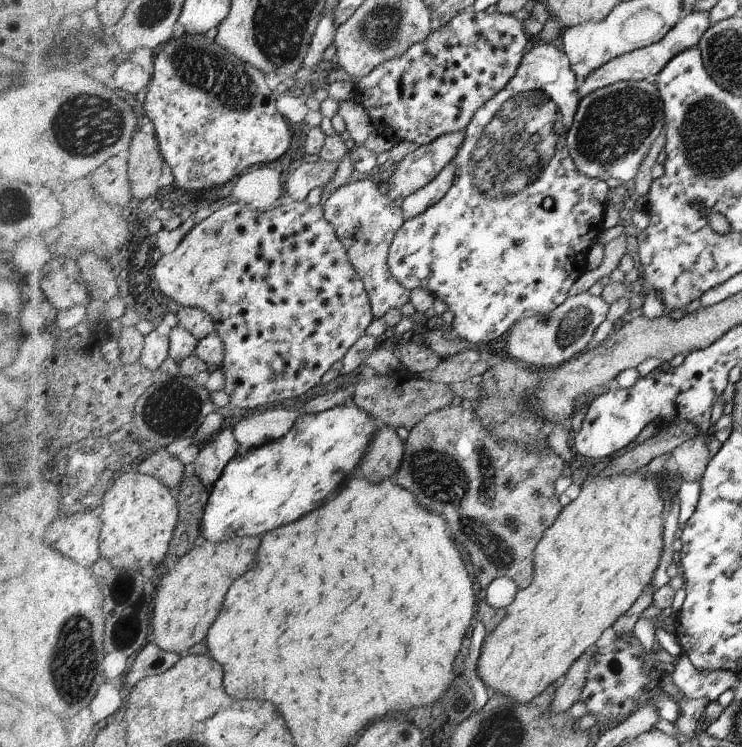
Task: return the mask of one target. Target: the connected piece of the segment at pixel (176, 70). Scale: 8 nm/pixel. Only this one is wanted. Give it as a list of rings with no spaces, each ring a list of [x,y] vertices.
[[[215,33],[208,35],[188,35],[183,34],[177,39],[174,38],[166,48],[159,53],[154,60],[155,72],[153,74],[152,82],[149,84],[149,91],[145,100],[144,109],[147,119],[152,120],[156,135],[160,140],[161,149],[165,156],[166,162],[171,167],[171,170],[176,178],[176,187],[181,187],[184,190],[210,190],[217,186],[226,186],[232,180],[236,181],[240,178],[248,168],[258,166],[258,164],[270,164],[274,160],[278,160],[290,146],[292,134],[288,128],[288,122],[280,116],[278,112],[278,97],[273,88],[269,85],[267,74],[260,70],[257,66],[242,60],[238,55],[232,54],[226,50],[217,41]]]

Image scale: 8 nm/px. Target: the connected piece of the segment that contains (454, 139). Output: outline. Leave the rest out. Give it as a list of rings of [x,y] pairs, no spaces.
[[[464,131],[443,134],[429,145],[420,145],[396,163],[396,169],[387,183],[387,195],[392,200],[403,200],[440,174],[457,156],[465,140]]]

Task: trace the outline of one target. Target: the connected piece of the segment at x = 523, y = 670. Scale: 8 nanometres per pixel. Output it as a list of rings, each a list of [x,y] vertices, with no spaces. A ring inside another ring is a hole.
[[[671,454],[661,455],[653,458],[645,467],[633,473],[616,473],[610,476],[603,474],[589,474],[583,484],[578,497],[566,505],[558,515],[552,526],[545,530],[542,539],[542,546],[538,546],[538,574],[534,574],[534,580],[530,586],[519,589],[512,601],[506,608],[506,614],[499,625],[488,635],[482,644],[481,653],[478,659],[478,674],[481,679],[489,685],[494,693],[504,693],[519,703],[529,703],[534,697],[544,692],[550,685],[556,683],[560,676],[569,672],[568,668],[575,664],[581,654],[590,650],[602,636],[602,632],[610,626],[614,626],[634,604],[638,597],[642,596],[642,590],[646,584],[651,584],[654,570],[658,568],[658,560],[662,554],[662,522],[664,522],[664,499],[660,496],[658,488],[659,473],[665,467],[665,461]]]

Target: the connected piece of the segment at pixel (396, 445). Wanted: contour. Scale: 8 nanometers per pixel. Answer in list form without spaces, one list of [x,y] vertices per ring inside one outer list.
[[[380,424],[378,432],[369,444],[360,470],[370,482],[382,482],[384,478],[392,480],[404,461],[405,446],[396,434],[395,428]]]

